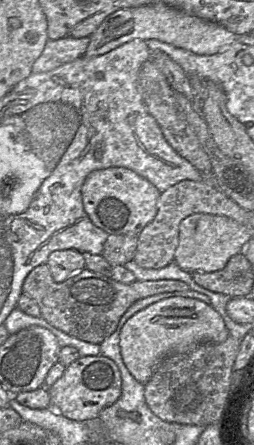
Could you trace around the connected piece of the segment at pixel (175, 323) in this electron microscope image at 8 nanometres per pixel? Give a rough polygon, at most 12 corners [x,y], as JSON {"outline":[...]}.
{"outline":[[156,302],[128,319],[119,345],[145,385],[168,355],[229,336],[211,305]]}

